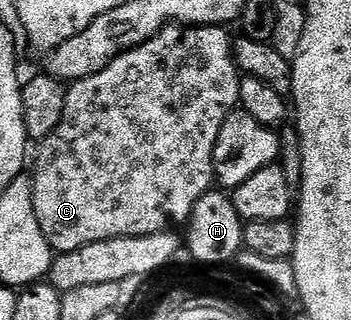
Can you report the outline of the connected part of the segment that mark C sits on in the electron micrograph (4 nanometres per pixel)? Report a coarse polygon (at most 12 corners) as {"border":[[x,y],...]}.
{"border":[[169,25],[67,88],[32,203],[55,254],[182,227],[240,105]]}

